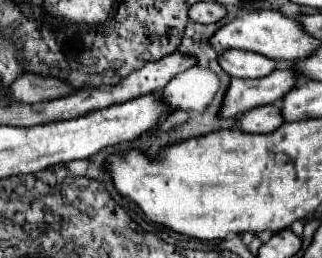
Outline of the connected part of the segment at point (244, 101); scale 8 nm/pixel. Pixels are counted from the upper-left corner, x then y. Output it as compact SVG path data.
M274 70L272 74L258 80L240 80L232 78L220 106L220 118L236 118L238 114L258 108L262 104L276 104L282 96L294 88L296 74L286 70Z

